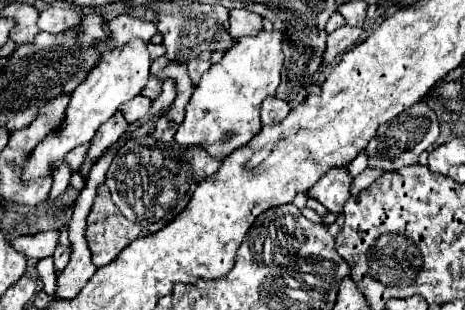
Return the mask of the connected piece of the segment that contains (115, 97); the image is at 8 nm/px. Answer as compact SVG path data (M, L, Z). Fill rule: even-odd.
M131 40L123 48L115 48L115 50L103 52L99 64L89 72L87 80L83 84L79 84L77 90L71 94L71 102L69 102L69 106L65 110L65 118L59 124L59 128L49 132L35 146L31 156L25 160L21 178L27 180L27 182L39 180L39 178L49 178L53 174L53 170L59 164L63 164L65 154L69 150L73 150L79 144L91 142L91 138L95 136L97 128L107 118L111 118L121 104L131 100L133 96L137 96L145 88L147 78L149 78L149 66L151 66L149 52L147 52L145 42L141 42L141 40Z

